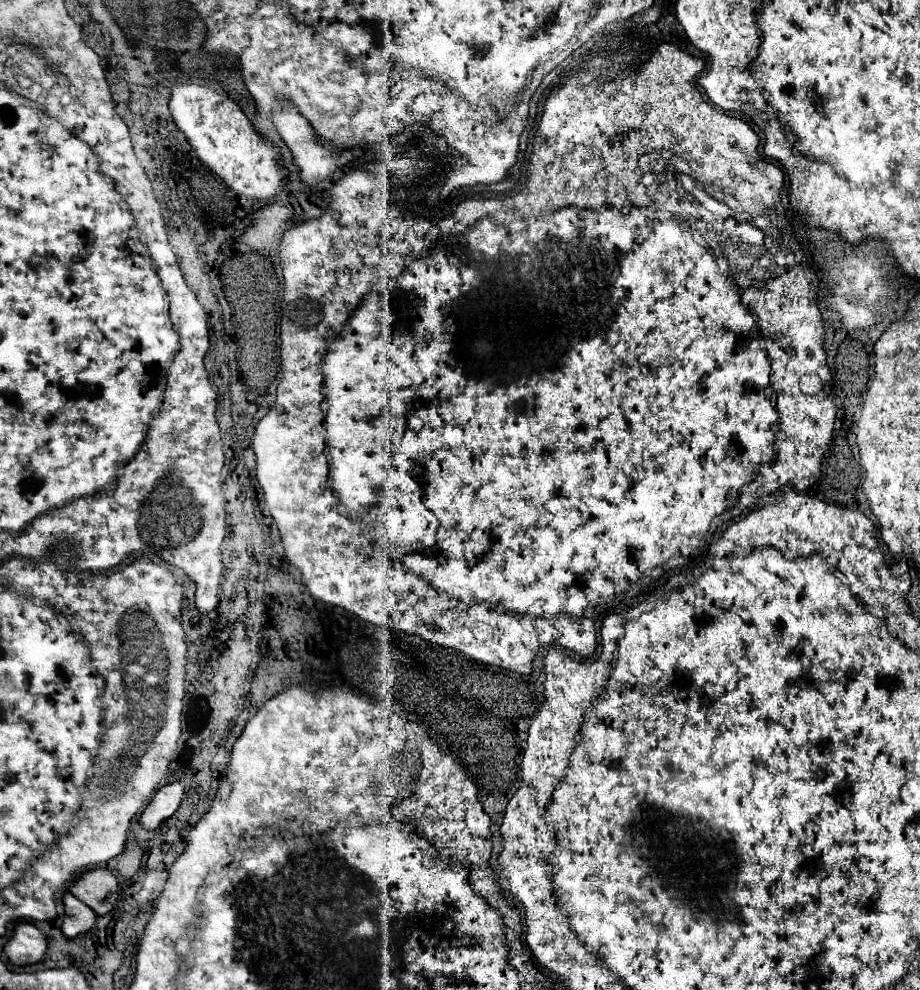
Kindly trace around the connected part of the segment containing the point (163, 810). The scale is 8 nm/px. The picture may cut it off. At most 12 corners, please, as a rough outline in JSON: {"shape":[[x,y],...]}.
{"shape":[[182,783],[158,789],[138,819],[144,829],[160,827],[180,805]]}

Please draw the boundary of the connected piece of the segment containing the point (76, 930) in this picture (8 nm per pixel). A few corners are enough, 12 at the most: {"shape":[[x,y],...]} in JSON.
{"shape":[[64,893],[62,933],[76,937],[92,929],[96,913]]}

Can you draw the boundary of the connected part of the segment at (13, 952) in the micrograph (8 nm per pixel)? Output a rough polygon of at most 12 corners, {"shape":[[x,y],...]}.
{"shape":[[20,921],[4,953],[12,965],[32,965],[44,957],[46,937]]}

